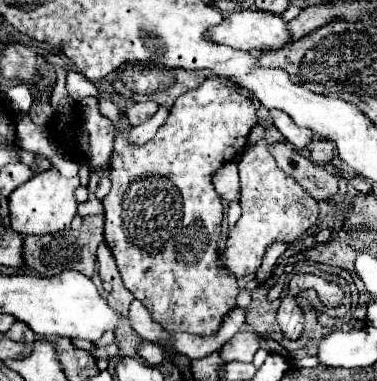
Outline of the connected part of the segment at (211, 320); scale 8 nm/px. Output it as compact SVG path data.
M208 77L206 81L202 81L202 85L198 89L192 89L184 95L178 97L174 109L170 111L168 115L168 121L158 129L156 137L152 141L148 141L146 145L142 147L136 147L136 145L130 145L128 143L128 127L126 129L116 129L116 143L114 143L114 153L112 153L112 159L110 159L110 181L112 181L112 189L108 193L108 197L102 201L104 203L104 215L106 215L106 245L110 247L114 259L116 259L116 265L118 265L118 271L124 279L124 285L126 289L136 297L140 299L148 313L152 315L152 319L162 327L166 329L168 333L192 333L192 335L214 335L218 331L218 327L222 325L222 319L224 315L228 315L228 311L232 311L236 307L236 293L238 293L238 283L234 277L230 277L224 269L218 267L218 241L220 241L220 227L222 227L222 199L218 197L218 193L214 191L214 185L210 183L210 177L216 173L218 167L222 167L226 161L232 161L238 153L242 153L242 149L246 147L246 141L248 141L248 133L250 129L256 125L256 105L252 103L252 99L240 95L238 91L234 89L228 89L228 85L216 77Z

